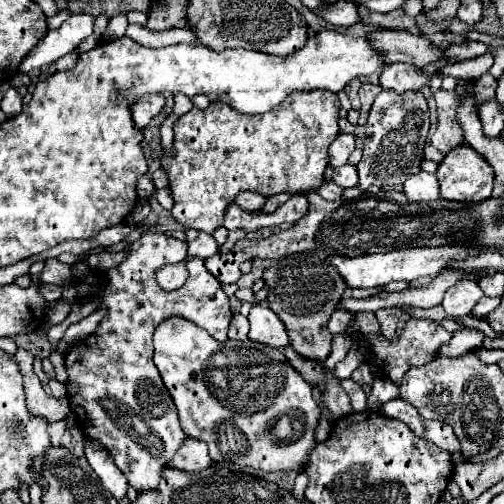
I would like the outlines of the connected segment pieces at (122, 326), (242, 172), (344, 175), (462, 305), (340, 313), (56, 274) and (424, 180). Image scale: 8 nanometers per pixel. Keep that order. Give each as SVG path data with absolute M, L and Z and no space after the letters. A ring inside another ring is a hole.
M149 232L149 234L143 234L137 242L129 244L127 248L129 248L129 256L117 268L105 270L107 278L105 278L105 272L91 272L85 280L75 282L79 288L81 300L101 298L103 300L101 306L107 306L109 314L99 322L97 330L89 338L73 344L73 348L65 356L65 366L67 366L69 382L79 386L79 392L71 396L71 410L83 434L93 440L99 440L111 452L115 464L127 476L129 484L137 492L141 492L141 490L157 488L161 480L161 470L167 466L167 462L173 458L173 454L179 450L179 446L185 440L185 434L179 426L175 404L153 364L155 328L167 318L181 316L181 318L191 320L199 328L207 330L215 340L223 342L227 340L227 326L233 318L233 312L229 308L229 298L221 290L219 280L215 276L209 276L207 268L203 266L203 258L197 258L197 256L189 258L185 240L175 240L165 234ZM177 262L185 262L189 270L189 278L185 286L181 286L179 290L165 292L155 282L155 270L159 270L165 264L177 264Z
M293 92L289 100L265 114L245 116L233 112L227 104L209 104L209 108L199 110L191 108L187 114L179 116L173 130L173 152L163 152L161 166L167 170L171 196L175 206L171 210L173 218L207 234L213 234L223 226L223 218L227 206L233 204L235 196L243 190L259 192L265 198L275 196L279 192L303 192L309 188L317 188L323 184L323 172L329 164L329 146L339 134L337 126L339 118L339 102L333 92Z
M345 164L341 168L335 168L333 172L333 182L341 188L351 188L357 186L357 168L351 164Z
M461 280L457 286L445 292L441 306L453 318L461 318L461 316L467 316L481 298L483 298L483 290L479 288L479 284L471 280Z
M337 309L331 316L328 322L328 330L331 334L343 333L350 321L352 320L353 314L349 311Z
M47 258L45 260L45 268L43 268L43 274L41 274L41 282L43 284L57 284L57 286L63 286L63 282L71 280L71 266L59 262L57 258Z
M419 172L415 176L409 176L403 184L403 192L413 202L429 202L439 198L439 182L433 174Z

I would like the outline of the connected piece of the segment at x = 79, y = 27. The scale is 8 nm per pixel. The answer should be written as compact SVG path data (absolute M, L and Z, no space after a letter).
M75 14L69 16L61 28L49 30L47 36L33 48L33 52L27 54L27 58L21 62L19 72L29 72L31 68L43 68L57 58L73 52L87 36L93 32L93 16L89 14Z

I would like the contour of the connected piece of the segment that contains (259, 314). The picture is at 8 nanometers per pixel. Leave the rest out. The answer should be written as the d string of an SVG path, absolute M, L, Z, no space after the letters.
M265 302L255 304L251 308L249 322L251 322L249 338L253 342L261 342L261 344L267 344L271 348L285 348L285 346L289 346L289 338L287 338L285 326L275 316L275 312L267 308Z

